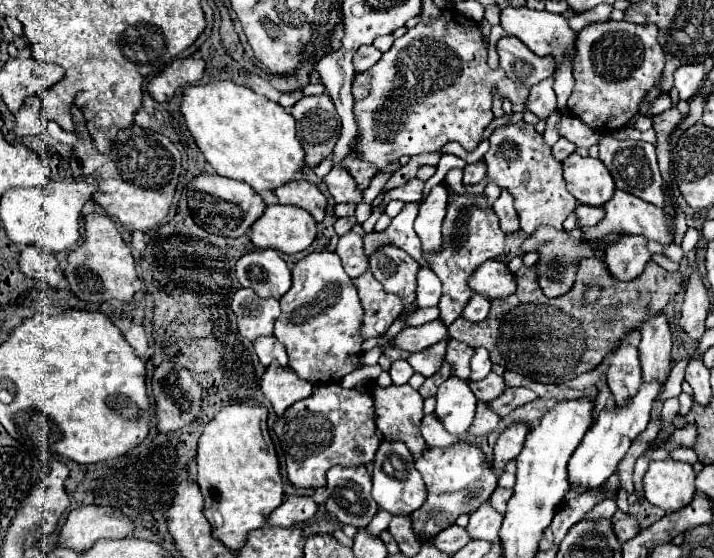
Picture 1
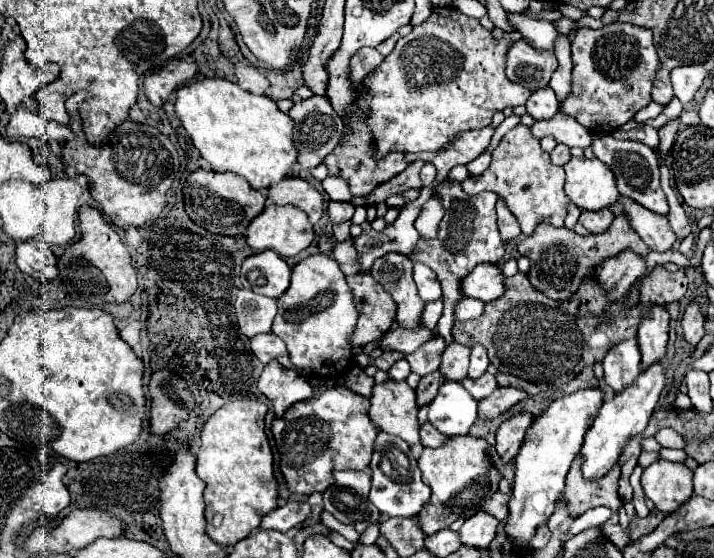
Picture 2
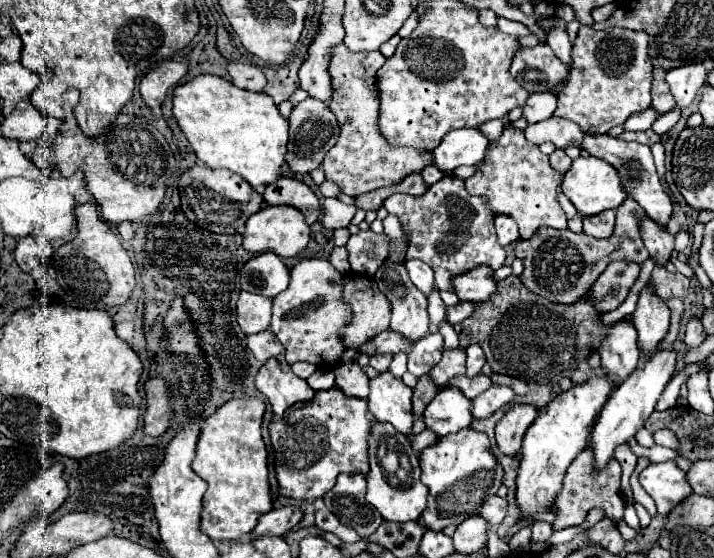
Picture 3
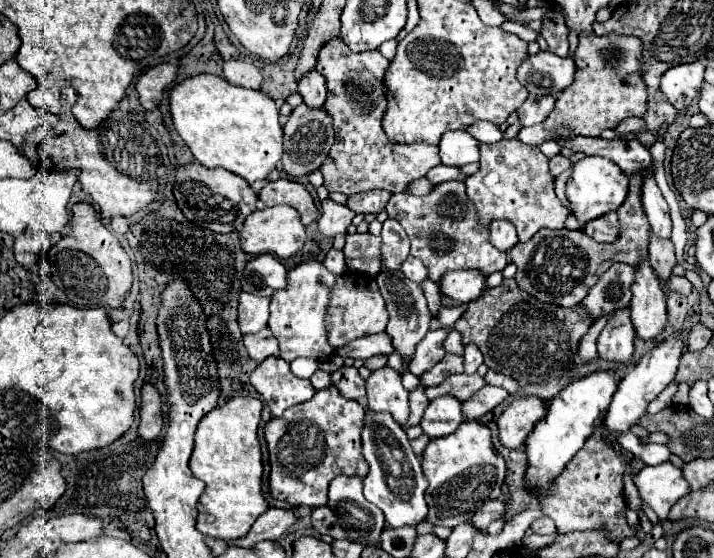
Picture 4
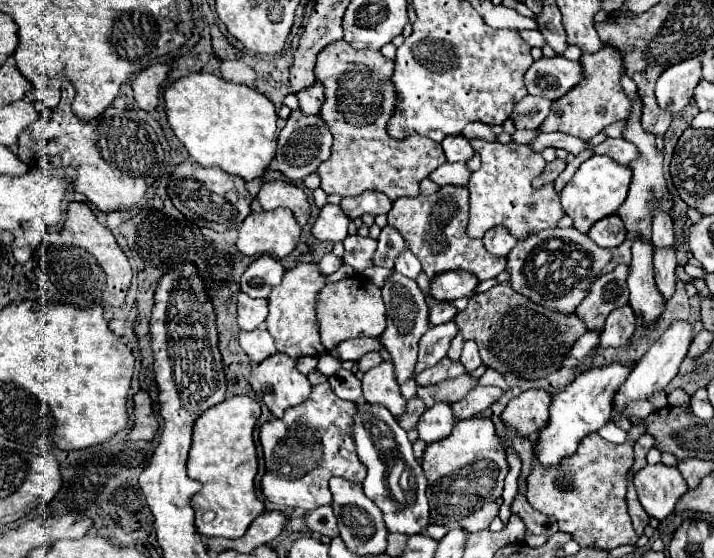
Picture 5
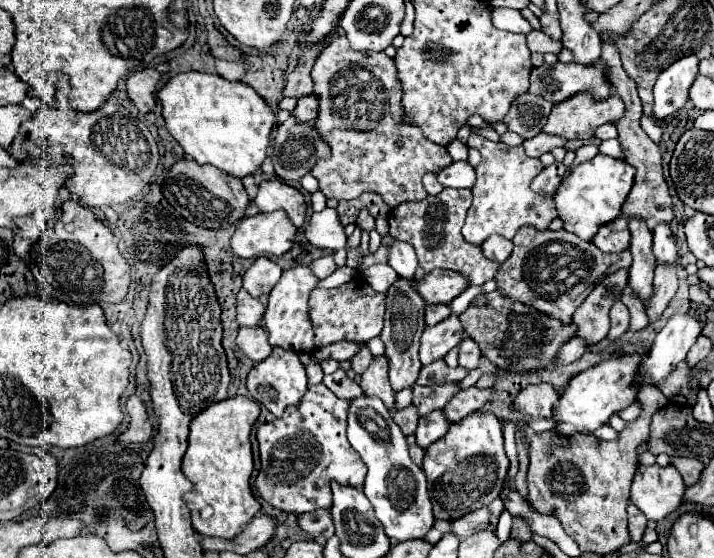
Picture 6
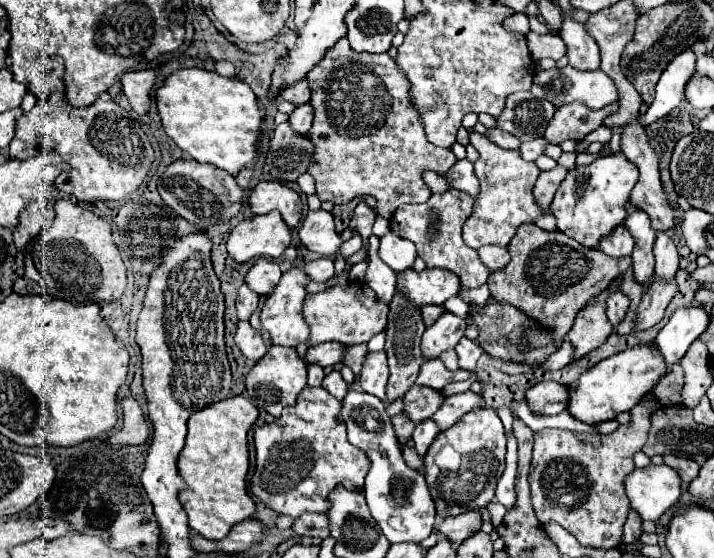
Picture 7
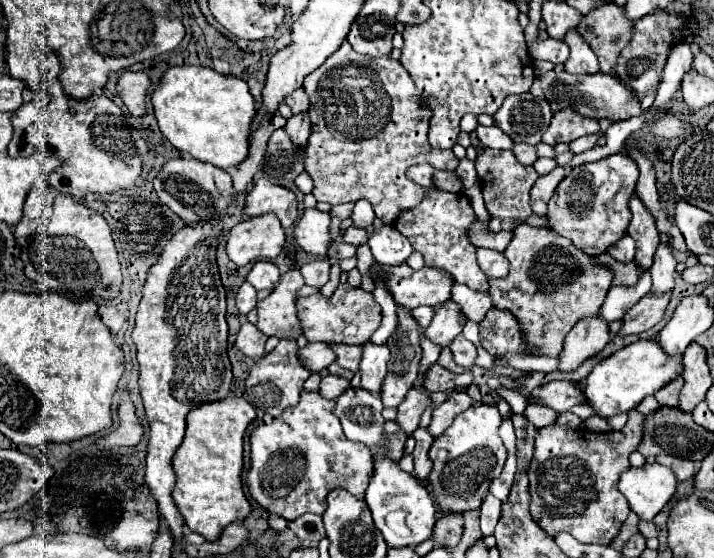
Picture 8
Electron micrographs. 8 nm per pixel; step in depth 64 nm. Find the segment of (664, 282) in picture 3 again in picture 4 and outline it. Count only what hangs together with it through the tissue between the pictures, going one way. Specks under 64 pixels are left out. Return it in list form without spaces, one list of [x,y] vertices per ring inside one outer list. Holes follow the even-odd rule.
[[[672,276],[662,290],[664,290],[666,294],[670,294],[670,292],[680,292],[680,294],[688,296],[688,294],[692,292],[692,284],[690,284],[684,276]]]

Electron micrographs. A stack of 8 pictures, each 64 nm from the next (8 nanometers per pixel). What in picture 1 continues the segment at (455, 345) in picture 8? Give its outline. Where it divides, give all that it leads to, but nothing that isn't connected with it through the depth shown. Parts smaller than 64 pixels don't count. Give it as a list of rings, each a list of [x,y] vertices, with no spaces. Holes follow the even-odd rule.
[[[476,348],[474,350],[474,356],[470,360],[470,380],[482,380],[488,376],[490,368],[492,368],[492,362],[490,362],[490,356],[488,356],[488,350],[486,348]]]

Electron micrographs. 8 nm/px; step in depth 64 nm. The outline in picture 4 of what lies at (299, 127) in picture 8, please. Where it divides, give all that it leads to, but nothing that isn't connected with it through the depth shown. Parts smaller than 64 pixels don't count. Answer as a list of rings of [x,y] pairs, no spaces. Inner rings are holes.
[[[316,70],[298,82],[298,94],[310,108],[322,108],[326,102],[326,80]]]

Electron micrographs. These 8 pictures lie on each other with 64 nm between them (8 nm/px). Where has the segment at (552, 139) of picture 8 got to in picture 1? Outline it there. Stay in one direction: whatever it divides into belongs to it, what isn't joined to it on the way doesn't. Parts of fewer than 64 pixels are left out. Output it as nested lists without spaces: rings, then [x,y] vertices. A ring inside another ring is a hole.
[[[596,22],[578,32],[574,54],[574,90],[568,98],[568,110],[586,126],[600,134],[610,134],[638,114],[646,92],[660,80],[664,52],[658,44],[654,24]]]

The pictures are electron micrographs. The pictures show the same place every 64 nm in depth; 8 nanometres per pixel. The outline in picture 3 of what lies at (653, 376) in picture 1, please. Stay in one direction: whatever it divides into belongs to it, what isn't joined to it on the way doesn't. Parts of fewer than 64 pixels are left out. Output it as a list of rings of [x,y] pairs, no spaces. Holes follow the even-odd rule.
[[[642,288],[638,294],[638,304],[634,314],[630,316],[636,332],[638,332],[638,342],[644,352],[654,352],[658,350],[660,340],[668,332],[670,324],[670,310],[652,288]]]

